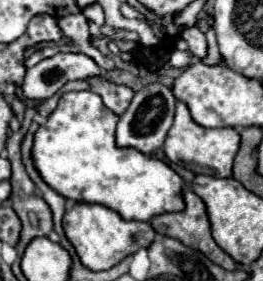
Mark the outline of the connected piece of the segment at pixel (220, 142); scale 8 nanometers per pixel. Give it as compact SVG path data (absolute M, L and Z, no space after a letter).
M177 103L175 121L173 121L173 127L169 129L165 145L163 145L163 151L169 157L169 161L173 161L173 163L183 161L183 163L199 165L199 167L209 167L209 169L217 171L219 177L231 177L231 167L233 167L237 149L239 149L239 133L235 129L231 129L231 127L205 129L191 119L187 105Z

